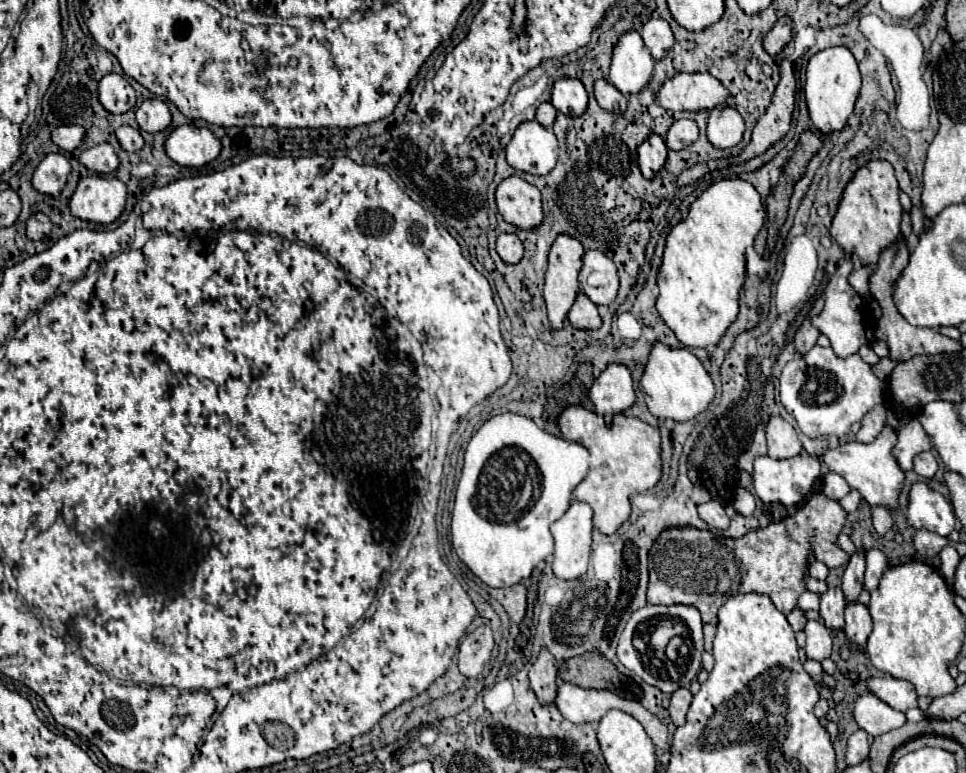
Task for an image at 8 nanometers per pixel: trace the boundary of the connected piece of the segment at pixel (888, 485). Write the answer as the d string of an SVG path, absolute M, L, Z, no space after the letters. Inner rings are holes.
M884 427L882 433L872 443L860 443L860 441L842 441L838 447L826 447L820 455L822 467L828 473L838 473L846 479L850 487L862 493L868 505L882 505L882 507L896 507L898 493L902 489L904 471L898 467L896 459L892 457L892 447L896 445L896 431L892 427Z

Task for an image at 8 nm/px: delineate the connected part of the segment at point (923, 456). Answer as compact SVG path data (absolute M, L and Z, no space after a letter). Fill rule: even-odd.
M922 451L920 455L916 455L916 459L914 459L914 471L920 477L932 479L934 473L936 473L936 469L938 469L938 463L936 463L932 451Z

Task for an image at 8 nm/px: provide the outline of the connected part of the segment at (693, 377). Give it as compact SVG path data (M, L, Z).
M654 343L648 363L644 367L644 375L640 379L640 391L646 397L646 405L654 417L688 421L702 413L710 401L714 399L714 383L698 357L694 357L688 349L672 349L664 347L664 343Z

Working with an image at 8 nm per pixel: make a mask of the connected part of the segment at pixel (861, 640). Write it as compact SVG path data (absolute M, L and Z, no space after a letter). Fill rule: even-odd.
M860 601L846 605L846 627L844 633L858 645L864 647L866 639L872 631L872 617L868 613L868 607Z

